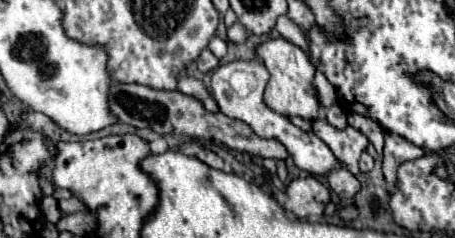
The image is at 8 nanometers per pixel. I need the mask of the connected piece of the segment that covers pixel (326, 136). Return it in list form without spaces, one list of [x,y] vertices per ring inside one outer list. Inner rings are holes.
[[[319,119],[313,121],[313,131],[327,143],[327,147],[349,173],[359,175],[359,157],[369,145],[369,139],[359,129],[345,127],[343,131],[337,131],[325,119]]]

